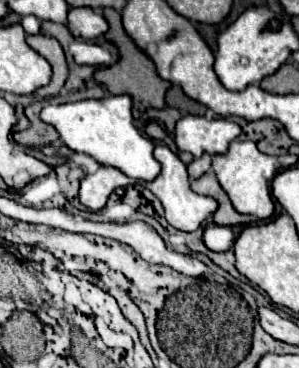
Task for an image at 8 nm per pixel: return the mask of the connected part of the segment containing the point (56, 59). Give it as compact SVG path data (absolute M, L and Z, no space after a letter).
M44 34L26 36L26 42L32 50L36 50L40 56L44 56L50 62L52 72L54 72L50 84L40 88L36 94L40 94L40 96L58 96L64 82L66 82L66 78L68 78L68 64L66 64L62 46L58 44L58 40L50 38L50 36L44 36Z

